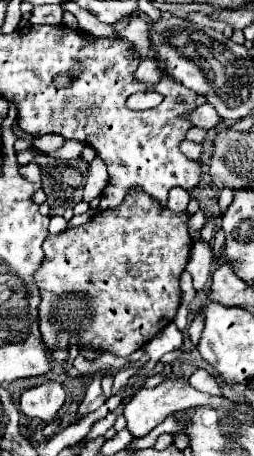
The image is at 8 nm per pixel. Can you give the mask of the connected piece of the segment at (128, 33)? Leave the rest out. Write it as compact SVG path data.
M135 16L123 30L115 30L115 34L121 34L123 38L131 40L133 44L137 44L137 48L141 48L141 52L147 52L147 48L151 46L149 30L151 30L149 20Z

